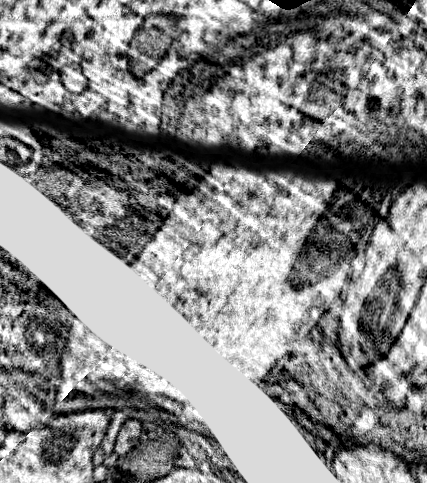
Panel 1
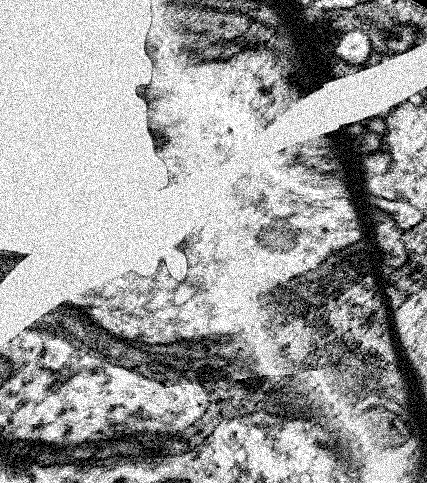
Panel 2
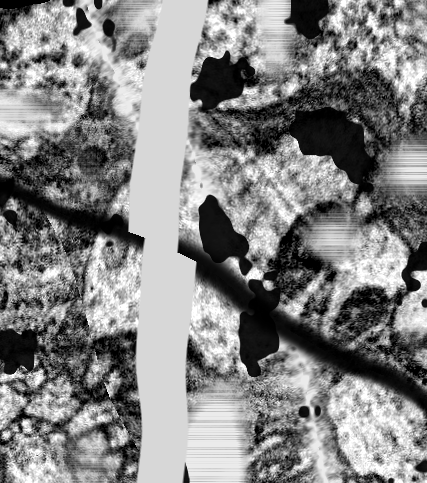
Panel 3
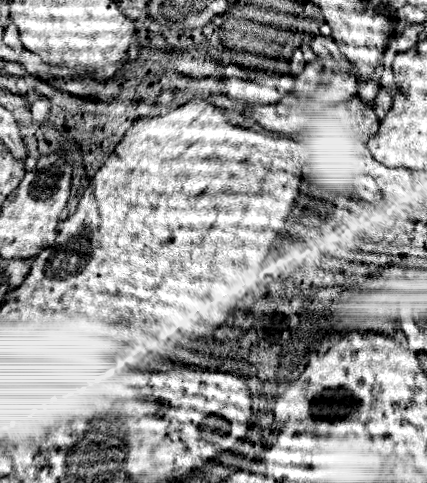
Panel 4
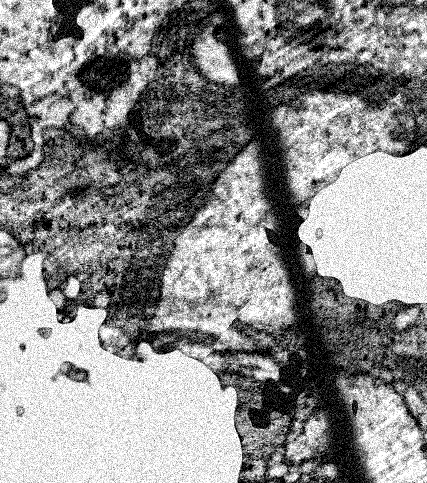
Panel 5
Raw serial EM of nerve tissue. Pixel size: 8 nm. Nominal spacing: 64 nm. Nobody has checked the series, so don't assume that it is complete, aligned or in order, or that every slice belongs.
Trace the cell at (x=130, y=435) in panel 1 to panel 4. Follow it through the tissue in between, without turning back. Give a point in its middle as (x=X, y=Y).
(x=297, y=62)

